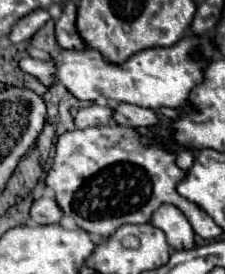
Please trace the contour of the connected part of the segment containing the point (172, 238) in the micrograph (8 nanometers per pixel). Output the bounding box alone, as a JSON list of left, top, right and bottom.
[150,203,194,249]

